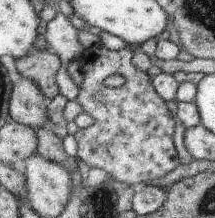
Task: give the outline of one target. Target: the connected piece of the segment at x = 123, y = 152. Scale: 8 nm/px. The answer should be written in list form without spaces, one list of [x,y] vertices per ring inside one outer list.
[[[101,43],[83,53],[81,70],[84,81],[77,100],[81,103],[82,110],[93,116],[96,122],[81,128],[75,137],[79,143],[78,156],[90,167],[105,170],[115,186],[127,185],[139,189],[146,183],[169,175],[175,169],[181,169],[181,145],[177,145],[178,113],[173,113],[167,107],[165,98],[155,87],[154,78],[149,77],[149,73],[137,69],[133,63],[135,60],[139,60],[139,55],[127,46],[121,50],[111,50]]]

